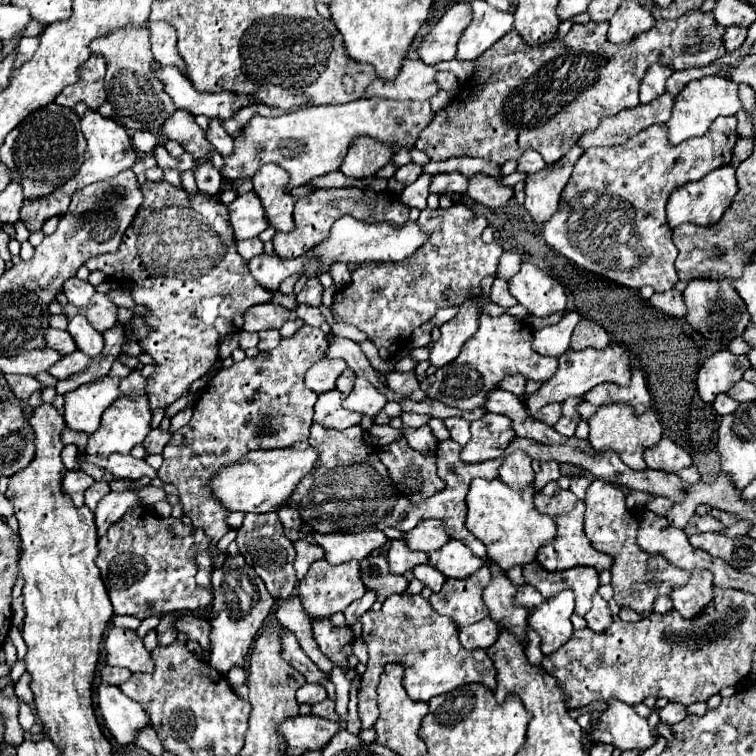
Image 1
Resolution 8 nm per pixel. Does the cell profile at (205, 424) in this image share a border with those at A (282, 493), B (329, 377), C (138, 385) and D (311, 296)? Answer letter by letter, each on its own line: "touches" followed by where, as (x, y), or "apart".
A: touches (234, 464)
B: touches (306, 373)
C: apart
D: apart

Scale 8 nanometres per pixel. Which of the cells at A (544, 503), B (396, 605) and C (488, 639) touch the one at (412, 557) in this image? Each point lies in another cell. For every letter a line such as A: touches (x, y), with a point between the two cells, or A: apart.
A: apart
B: apart
C: apart

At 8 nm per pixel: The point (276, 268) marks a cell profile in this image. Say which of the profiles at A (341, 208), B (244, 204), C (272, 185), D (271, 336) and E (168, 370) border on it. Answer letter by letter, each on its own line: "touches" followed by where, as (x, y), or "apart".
A: touches (291, 258)
B: apart
C: apart
D: apart
E: touches (256, 279)

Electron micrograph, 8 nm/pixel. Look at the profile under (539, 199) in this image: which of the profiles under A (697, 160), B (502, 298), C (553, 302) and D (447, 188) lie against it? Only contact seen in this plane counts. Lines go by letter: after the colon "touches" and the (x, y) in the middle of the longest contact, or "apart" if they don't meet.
A: touches (563, 188)
B: apart
C: apart
D: apart

